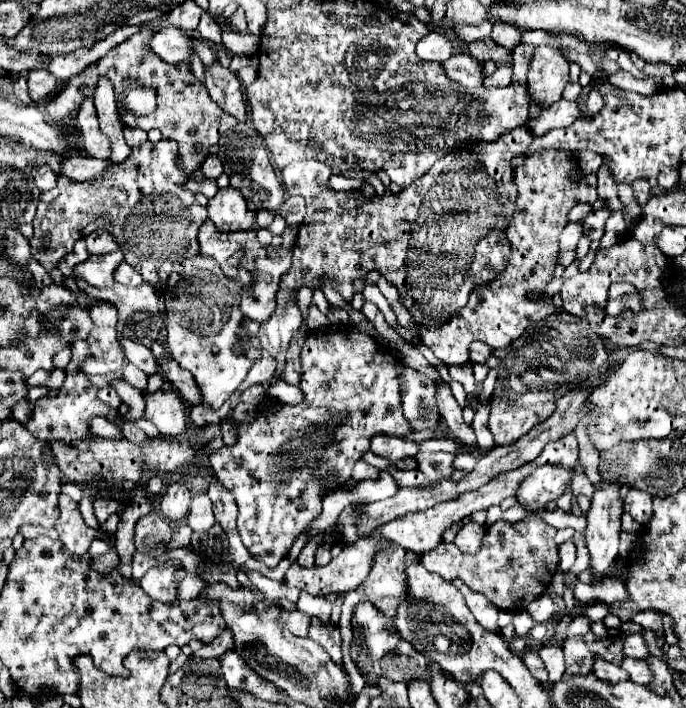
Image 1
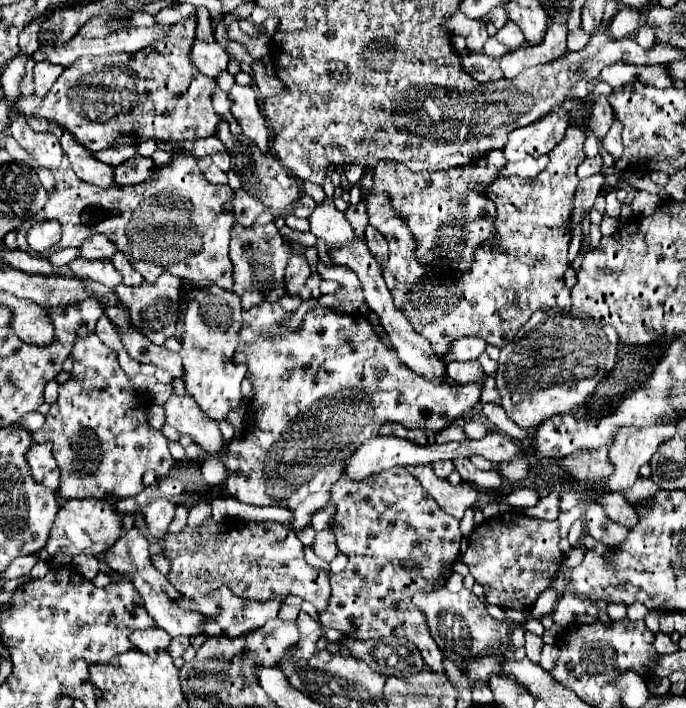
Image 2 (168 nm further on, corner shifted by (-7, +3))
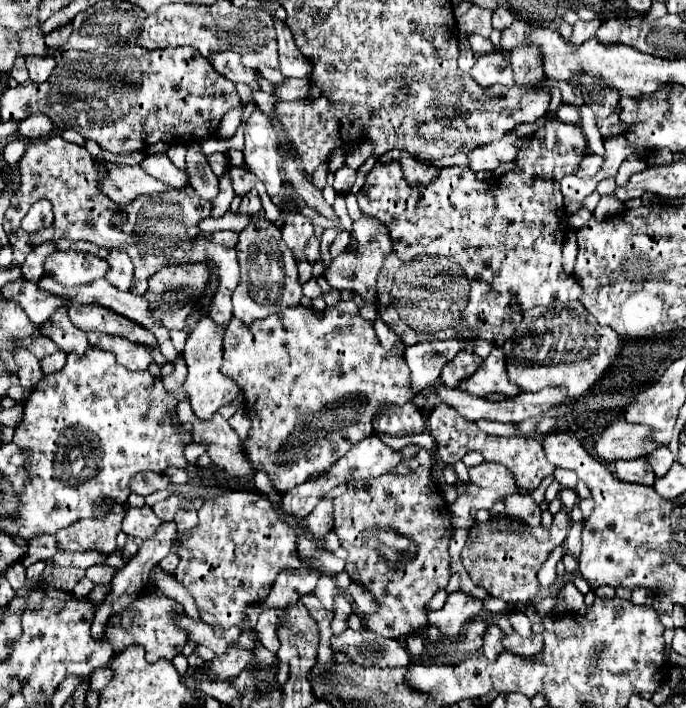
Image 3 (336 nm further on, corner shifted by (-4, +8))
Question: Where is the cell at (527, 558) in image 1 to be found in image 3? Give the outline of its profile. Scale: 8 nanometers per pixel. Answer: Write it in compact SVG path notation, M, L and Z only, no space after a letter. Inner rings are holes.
M561 509L553 517L553 523L549 529L545 529L543 525L531 527L509 515L497 515L497 517L491 517L489 521L475 523L469 529L469 539L461 551L463 567L469 573L471 581L487 589L489 595L513 605L529 603L541 589L537 581L537 571L545 563L549 553L565 541L569 523L571 519L565 509Z

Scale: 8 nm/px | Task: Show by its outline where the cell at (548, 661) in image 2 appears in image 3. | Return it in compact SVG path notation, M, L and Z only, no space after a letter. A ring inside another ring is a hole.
M513 633L513 635L503 635L503 645L507 651L519 657L535 657L543 649L543 637L541 635L519 637L517 633Z

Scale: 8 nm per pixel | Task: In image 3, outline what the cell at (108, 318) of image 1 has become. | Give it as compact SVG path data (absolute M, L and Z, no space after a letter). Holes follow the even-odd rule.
M89 333L87 337L91 345L99 345L101 349L115 353L117 363L129 371L143 371L151 363L151 351L143 345L135 345L123 337L111 337L105 333Z

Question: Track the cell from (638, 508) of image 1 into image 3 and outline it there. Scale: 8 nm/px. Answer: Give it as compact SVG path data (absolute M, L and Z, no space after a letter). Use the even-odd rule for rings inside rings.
M635 459L635 461L617 461L615 465L615 475L617 479L625 483L641 483L641 485L653 485L655 473L653 469L645 463L645 459Z

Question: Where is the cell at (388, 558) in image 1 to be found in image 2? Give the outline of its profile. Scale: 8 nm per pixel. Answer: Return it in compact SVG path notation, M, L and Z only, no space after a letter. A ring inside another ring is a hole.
M402 466L388 470L378 478L368 478L368 482L346 482L346 478L340 478L332 486L332 504L336 508L332 530L336 534L340 552L348 556L348 566L342 572L330 576L332 596L326 610L320 614L322 626L336 628L344 636L358 640L386 638L390 634L402 636L420 650L430 670L444 674L442 652L430 634L424 612L412 604L412 596L418 592L434 592L442 586L442 582L448 580L448 568L454 564L454 558L460 550L460 522L446 514L420 486L420 482Z

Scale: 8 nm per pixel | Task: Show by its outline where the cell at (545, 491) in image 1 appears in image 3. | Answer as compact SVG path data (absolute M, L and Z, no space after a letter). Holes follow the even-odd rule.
M613 421L601 435L595 437L593 443L597 457L605 463L639 459L657 449L657 443L651 441L647 427L629 425L625 421Z

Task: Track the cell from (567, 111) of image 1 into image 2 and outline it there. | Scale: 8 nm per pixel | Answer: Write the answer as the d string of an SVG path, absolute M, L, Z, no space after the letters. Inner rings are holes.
M552 112L530 126L512 130L508 136L508 144L504 146L506 162L516 162L528 154L534 158L548 154L564 138L564 130L568 126L568 118L560 118Z

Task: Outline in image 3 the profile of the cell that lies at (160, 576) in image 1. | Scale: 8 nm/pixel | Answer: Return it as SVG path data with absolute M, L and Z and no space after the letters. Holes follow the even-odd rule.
M235 489L235 491L229 491L229 493L221 495L221 497L215 497L215 499L205 501L203 507L199 509L199 523L197 523L191 531L181 533L179 553L177 553L177 555L179 555L179 565L177 565L177 569L175 569L175 579L177 579L177 581L189 591L189 595L195 599L195 605L197 605L197 609L199 609L201 619L203 619L205 623L209 623L209 625L221 625L221 627L225 627L225 629L227 629L227 627L233 627L233 625L237 625L237 627L243 625L243 615L245 615L243 609L245 609L245 605L247 605L247 603L253 603L253 601L265 599L265 595L269 593L275 577L277 577L283 569L297 569L297 567L301 567L301 557L299 557L297 545L295 545L295 529L293 529L287 521L283 521L283 519L279 517L277 509L273 507L273 503L271 503L269 499L265 499L263 495L257 495L257 491L253 491L253 489Z

